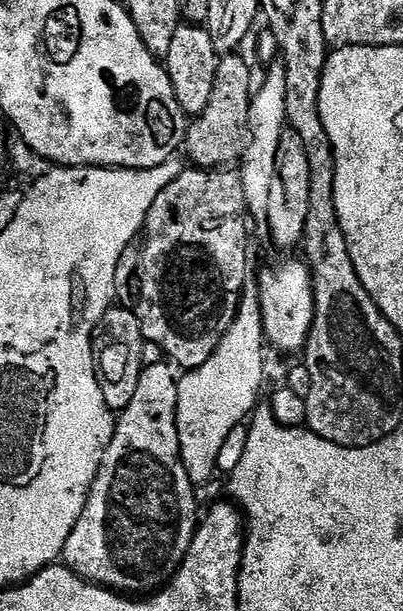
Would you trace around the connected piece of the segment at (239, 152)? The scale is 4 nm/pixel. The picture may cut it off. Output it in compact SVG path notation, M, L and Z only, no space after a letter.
M237 54L224 55L216 68L207 108L186 127L183 152L198 169L222 169L238 163L250 143L250 65Z

